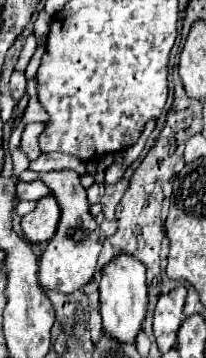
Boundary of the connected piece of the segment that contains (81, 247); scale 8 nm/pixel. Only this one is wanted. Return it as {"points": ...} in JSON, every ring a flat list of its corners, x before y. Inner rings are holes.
{"points":[[30,169,23,171,19,179,24,182,42,180,52,191,54,199,60,205,60,221,54,237,46,243,46,249,40,257,38,281,44,291,60,291,74,293,82,289,94,275,96,259,106,239,104,231,98,227,96,219,90,213,90,203,86,201,86,189,80,185,80,175,76,171,34,172],[88,235,88,237,86,237],[98,237,98,239,92,239]]}

